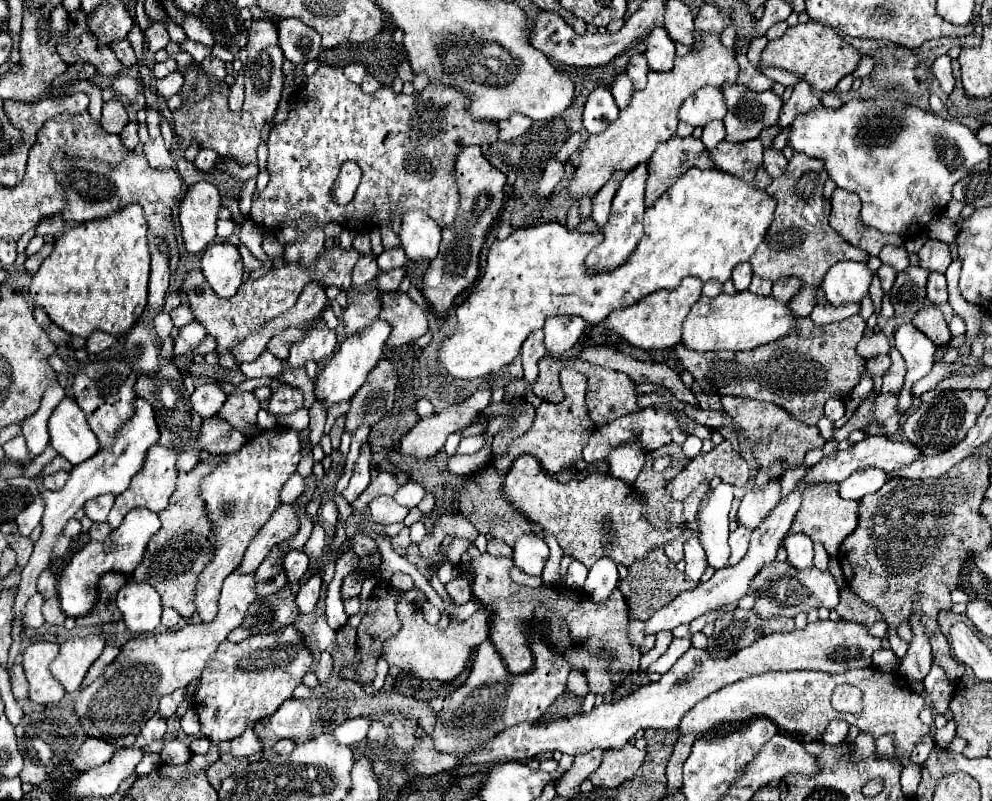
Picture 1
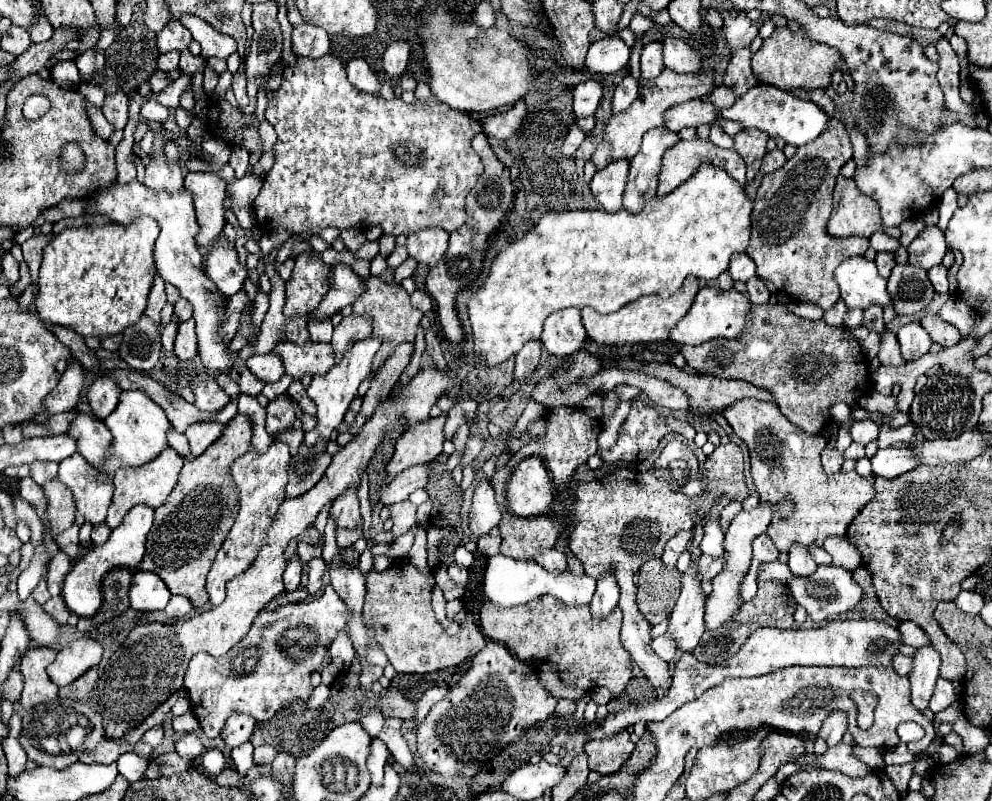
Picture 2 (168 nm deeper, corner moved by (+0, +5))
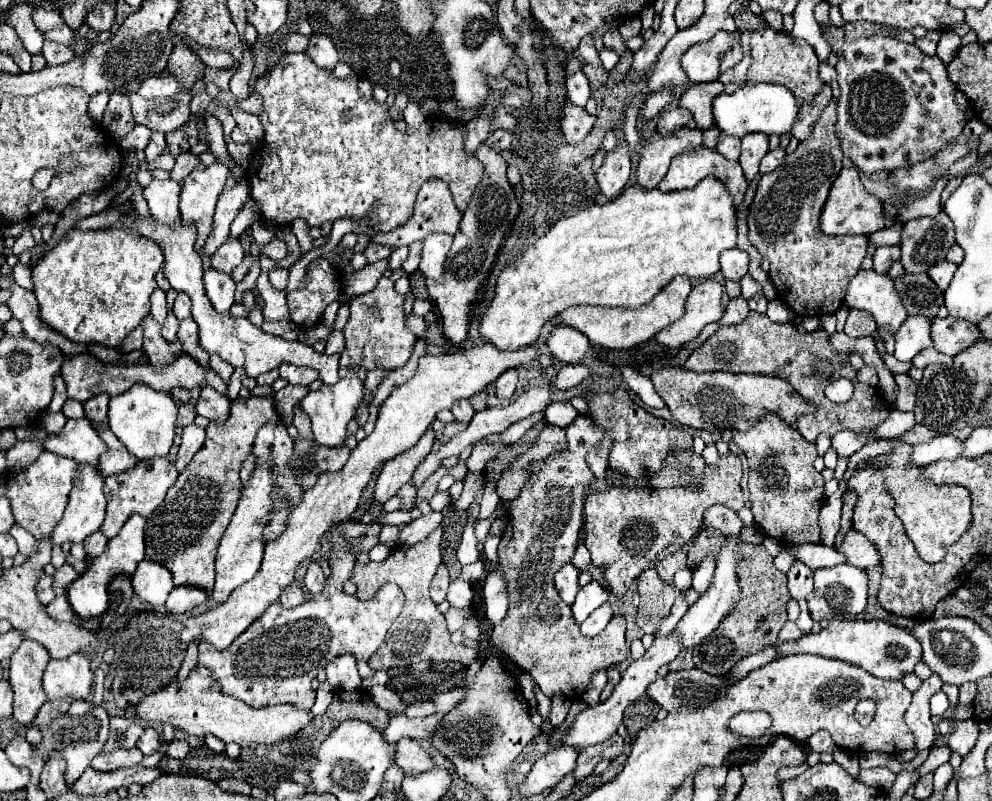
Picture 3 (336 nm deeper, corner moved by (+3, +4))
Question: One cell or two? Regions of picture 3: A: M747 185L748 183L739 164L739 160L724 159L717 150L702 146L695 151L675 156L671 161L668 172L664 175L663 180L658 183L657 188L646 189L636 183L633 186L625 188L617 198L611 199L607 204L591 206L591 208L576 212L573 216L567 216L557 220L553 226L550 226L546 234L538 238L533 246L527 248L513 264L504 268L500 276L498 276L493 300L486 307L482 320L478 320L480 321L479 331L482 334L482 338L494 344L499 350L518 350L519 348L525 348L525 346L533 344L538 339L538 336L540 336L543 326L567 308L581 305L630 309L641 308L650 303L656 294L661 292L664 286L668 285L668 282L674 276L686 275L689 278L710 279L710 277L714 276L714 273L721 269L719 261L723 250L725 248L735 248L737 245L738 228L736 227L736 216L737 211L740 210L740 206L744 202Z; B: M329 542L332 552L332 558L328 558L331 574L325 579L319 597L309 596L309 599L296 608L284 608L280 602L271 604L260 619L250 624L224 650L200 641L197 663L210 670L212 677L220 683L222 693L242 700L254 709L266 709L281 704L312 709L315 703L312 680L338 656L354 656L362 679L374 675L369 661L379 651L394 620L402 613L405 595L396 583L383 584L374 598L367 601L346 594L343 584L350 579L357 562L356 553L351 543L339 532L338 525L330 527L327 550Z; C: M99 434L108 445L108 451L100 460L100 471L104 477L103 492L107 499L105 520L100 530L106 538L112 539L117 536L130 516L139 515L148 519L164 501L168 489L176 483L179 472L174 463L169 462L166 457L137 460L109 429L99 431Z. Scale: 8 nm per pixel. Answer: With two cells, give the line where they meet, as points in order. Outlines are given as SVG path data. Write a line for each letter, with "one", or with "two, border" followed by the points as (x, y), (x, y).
A: two, border (657, 187), (662, 191), (685, 189), (712, 175), (723, 184), (736, 211)
B: one
C: two, border (139, 461), (129, 470), (109, 474), (104, 477)

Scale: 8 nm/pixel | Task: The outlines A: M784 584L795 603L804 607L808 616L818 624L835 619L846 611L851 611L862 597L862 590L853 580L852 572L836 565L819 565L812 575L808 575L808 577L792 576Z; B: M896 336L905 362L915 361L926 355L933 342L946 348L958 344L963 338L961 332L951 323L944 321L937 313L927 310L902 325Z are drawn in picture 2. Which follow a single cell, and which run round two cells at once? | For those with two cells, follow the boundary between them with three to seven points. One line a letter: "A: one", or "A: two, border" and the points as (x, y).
A: one
B: two, border (917, 318), (917, 321), (933, 341)

